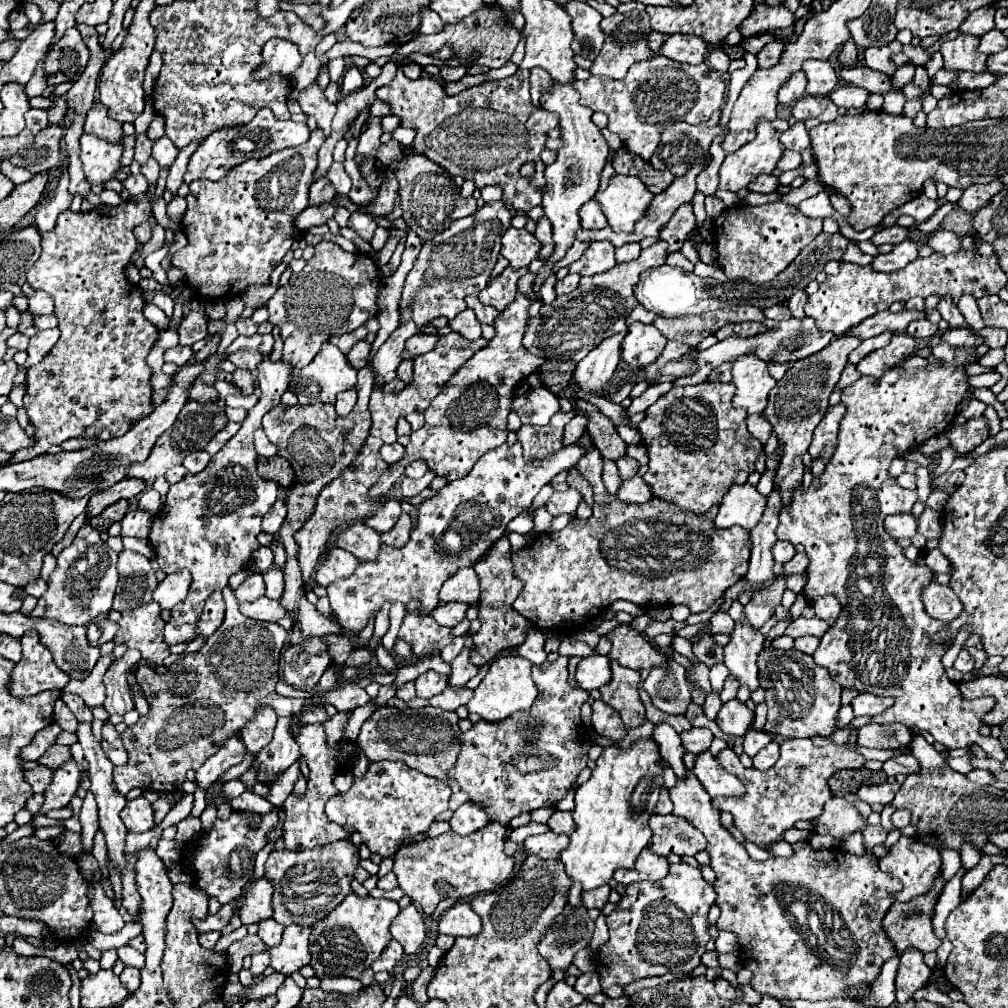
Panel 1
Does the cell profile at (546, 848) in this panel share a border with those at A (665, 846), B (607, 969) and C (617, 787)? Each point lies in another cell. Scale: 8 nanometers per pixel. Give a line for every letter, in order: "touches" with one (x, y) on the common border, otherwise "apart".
A: apart
B: apart
C: touches (565, 847)

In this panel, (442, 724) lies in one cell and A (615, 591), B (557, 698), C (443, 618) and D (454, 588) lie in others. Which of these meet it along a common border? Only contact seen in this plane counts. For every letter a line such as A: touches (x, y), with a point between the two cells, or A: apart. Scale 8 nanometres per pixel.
A: apart
B: touches (453, 764)
C: apart
D: apart

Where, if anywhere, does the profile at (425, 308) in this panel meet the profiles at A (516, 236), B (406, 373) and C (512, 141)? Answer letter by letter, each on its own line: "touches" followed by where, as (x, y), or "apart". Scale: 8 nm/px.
A: touches (500, 239)
B: apart
C: touches (507, 205)

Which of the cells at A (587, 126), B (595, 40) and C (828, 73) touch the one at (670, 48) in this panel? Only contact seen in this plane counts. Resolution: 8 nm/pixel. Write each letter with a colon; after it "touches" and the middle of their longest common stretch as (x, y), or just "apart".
A: apart
B: apart
C: apart

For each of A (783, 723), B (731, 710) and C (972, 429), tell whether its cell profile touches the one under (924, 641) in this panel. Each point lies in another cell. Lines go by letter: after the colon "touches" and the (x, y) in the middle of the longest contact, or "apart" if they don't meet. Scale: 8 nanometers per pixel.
A: touches (826, 671)
B: apart
C: touches (947, 427)

